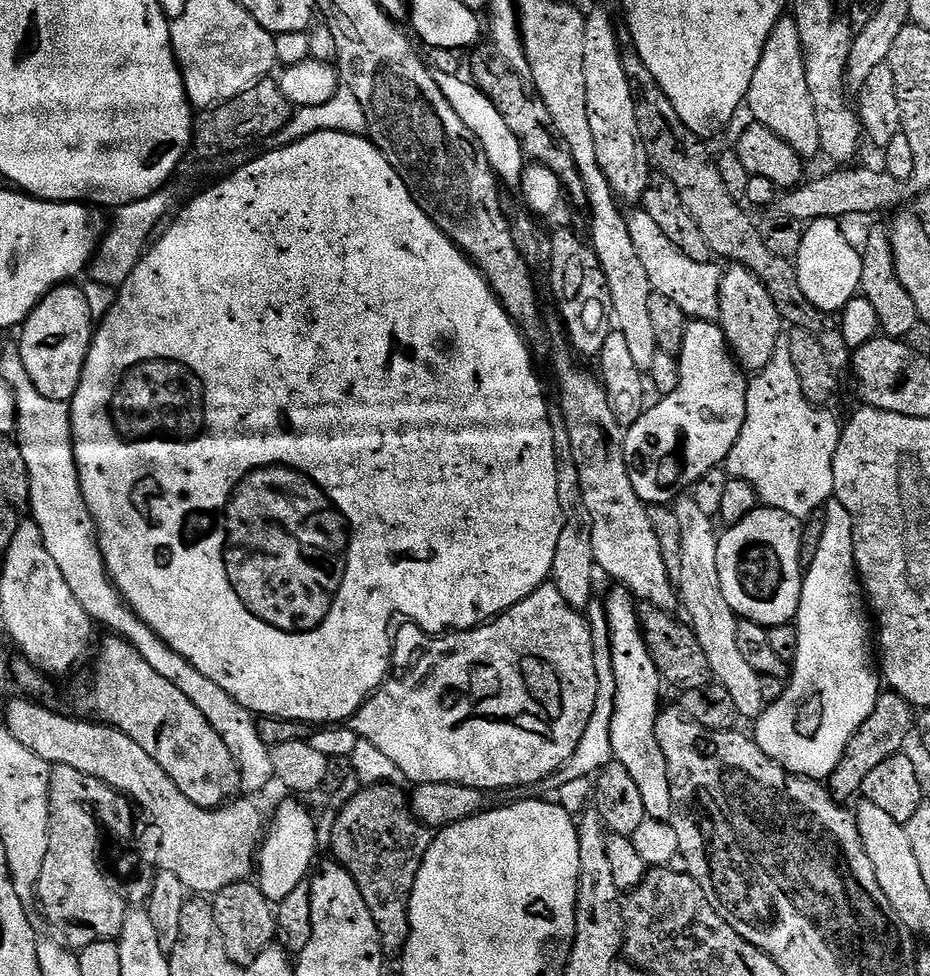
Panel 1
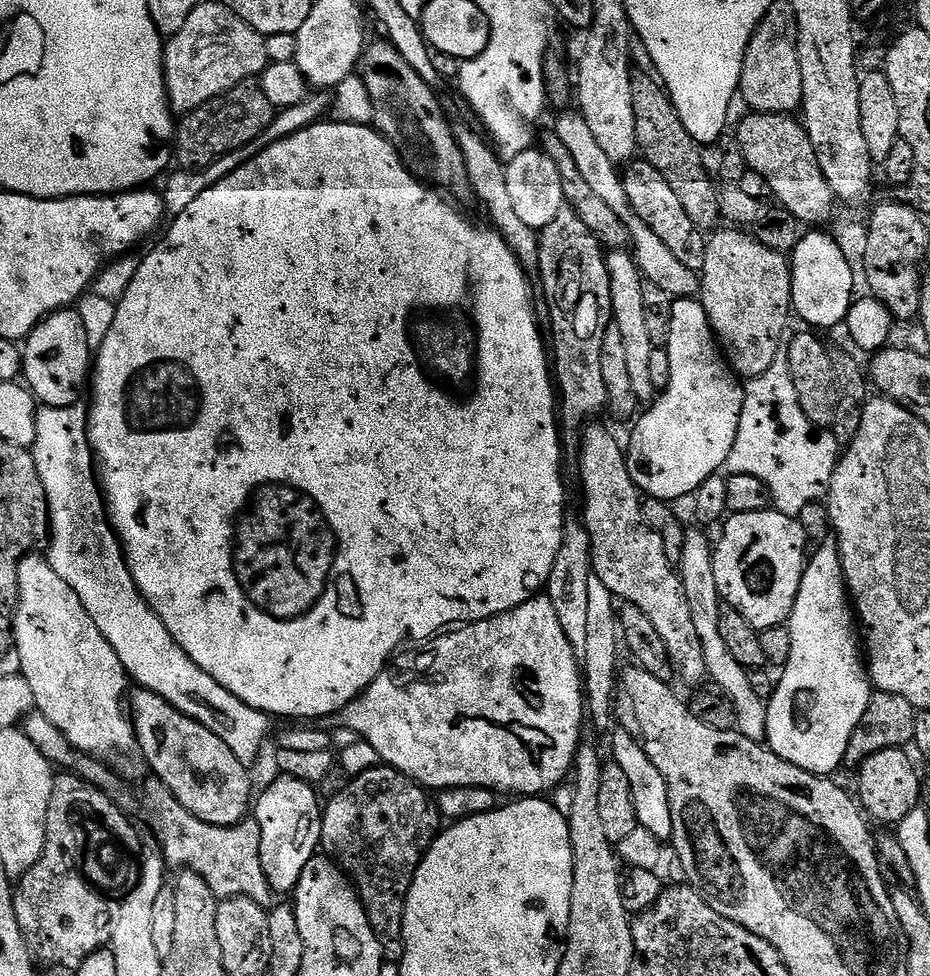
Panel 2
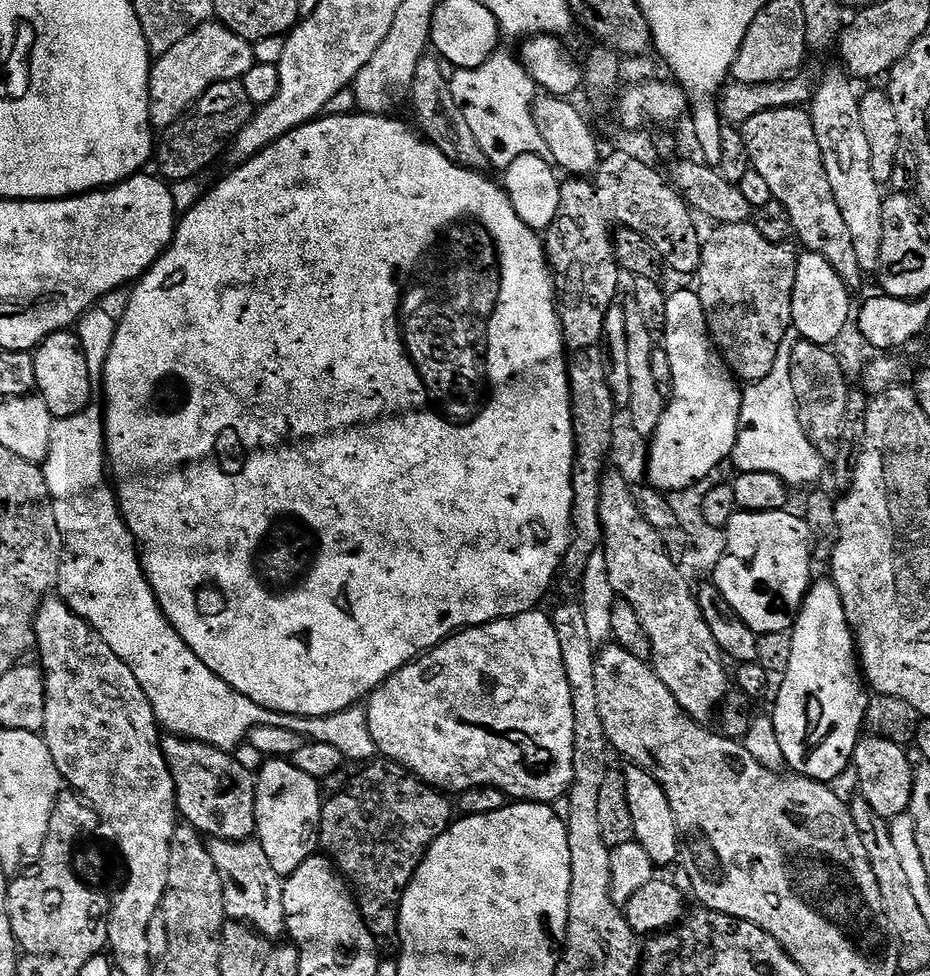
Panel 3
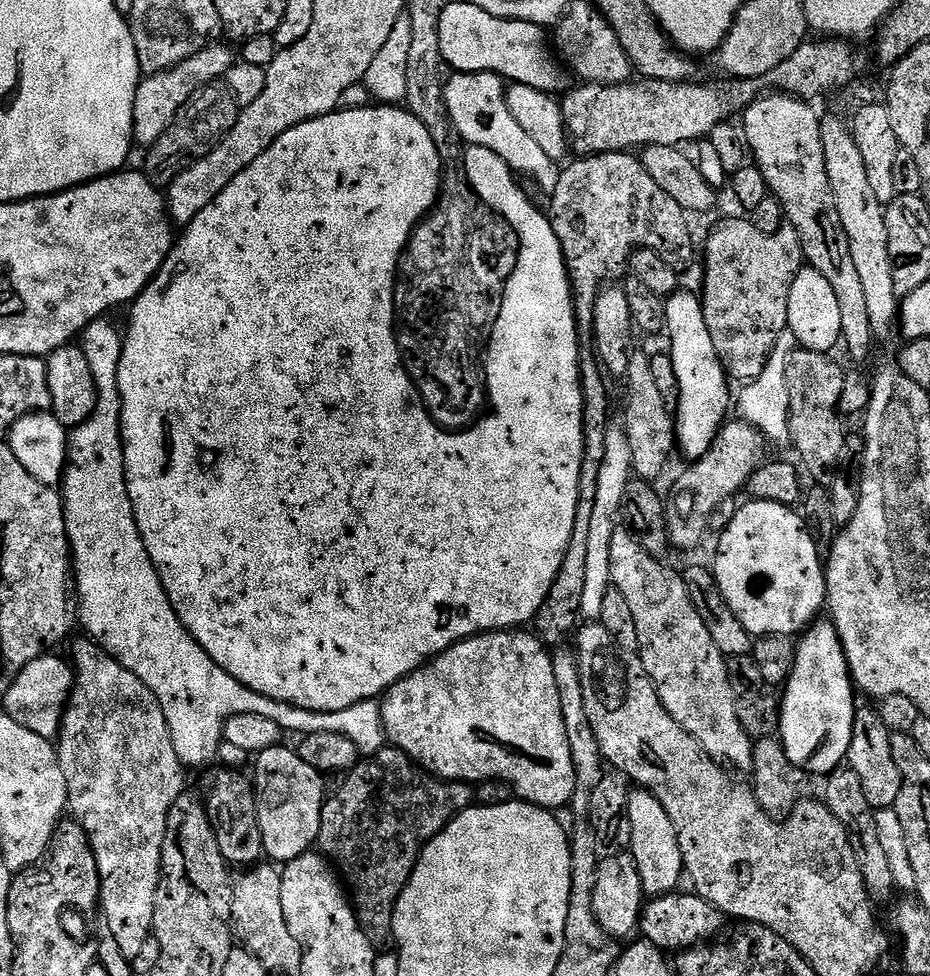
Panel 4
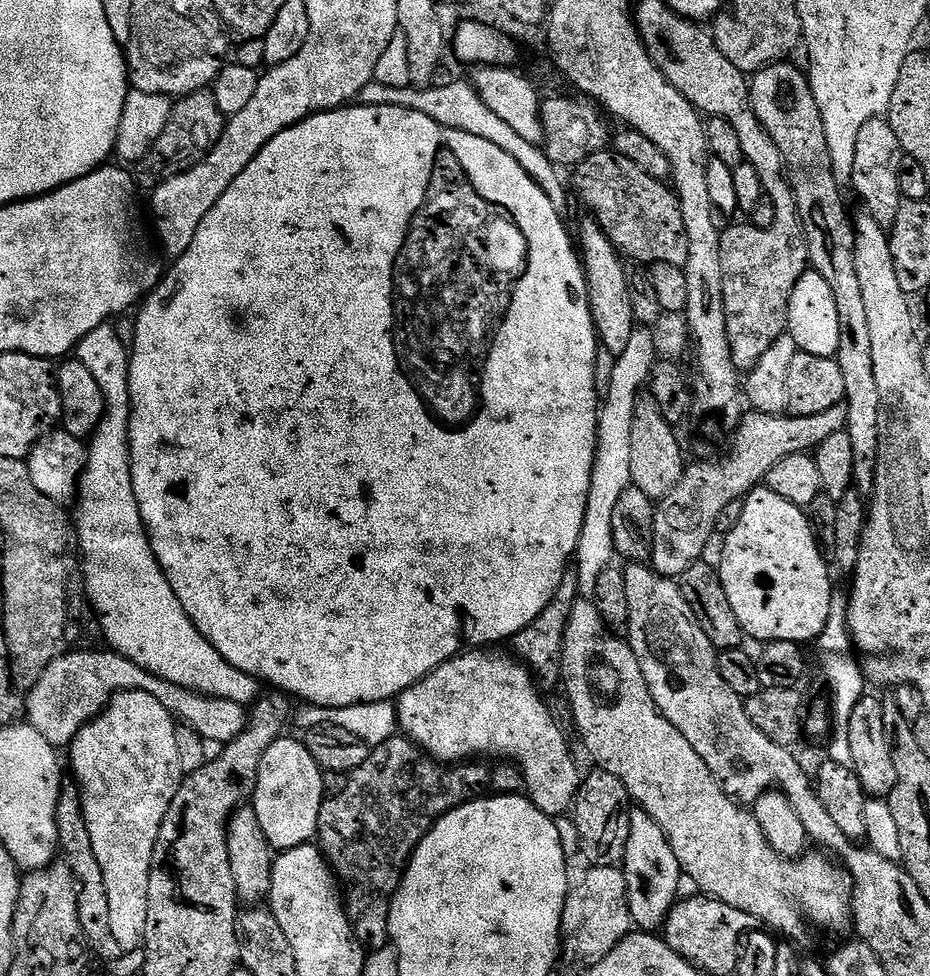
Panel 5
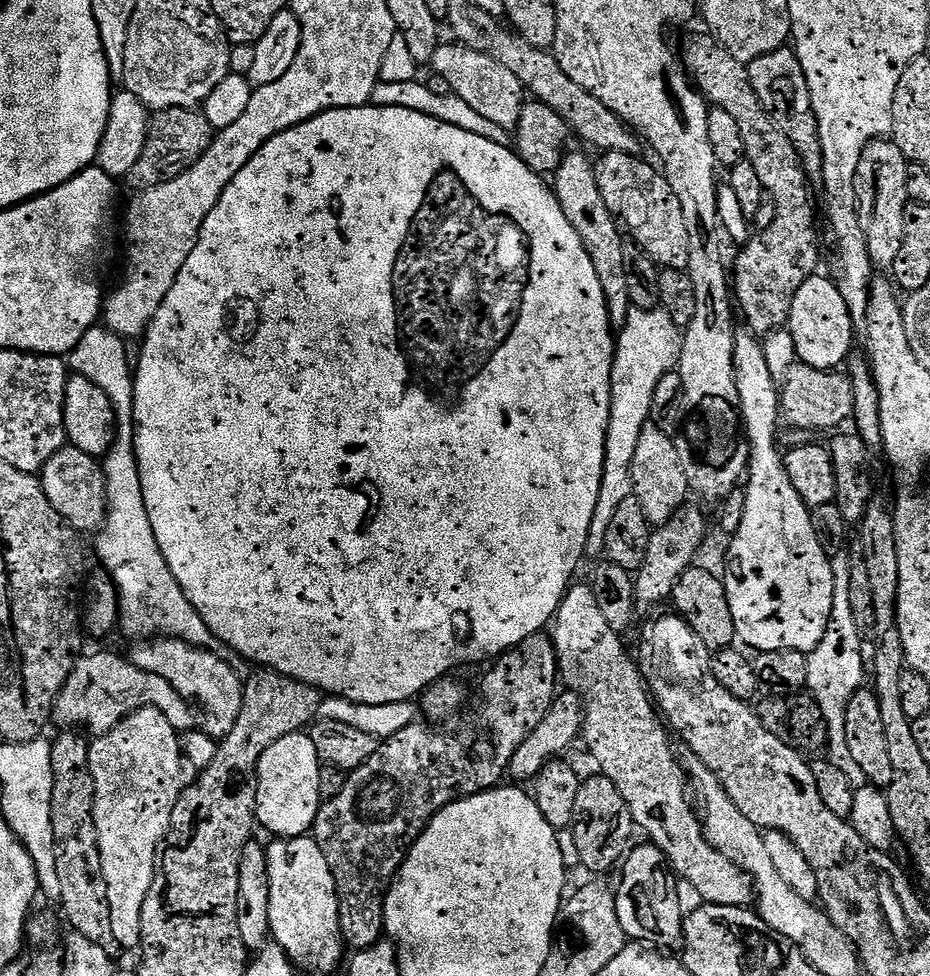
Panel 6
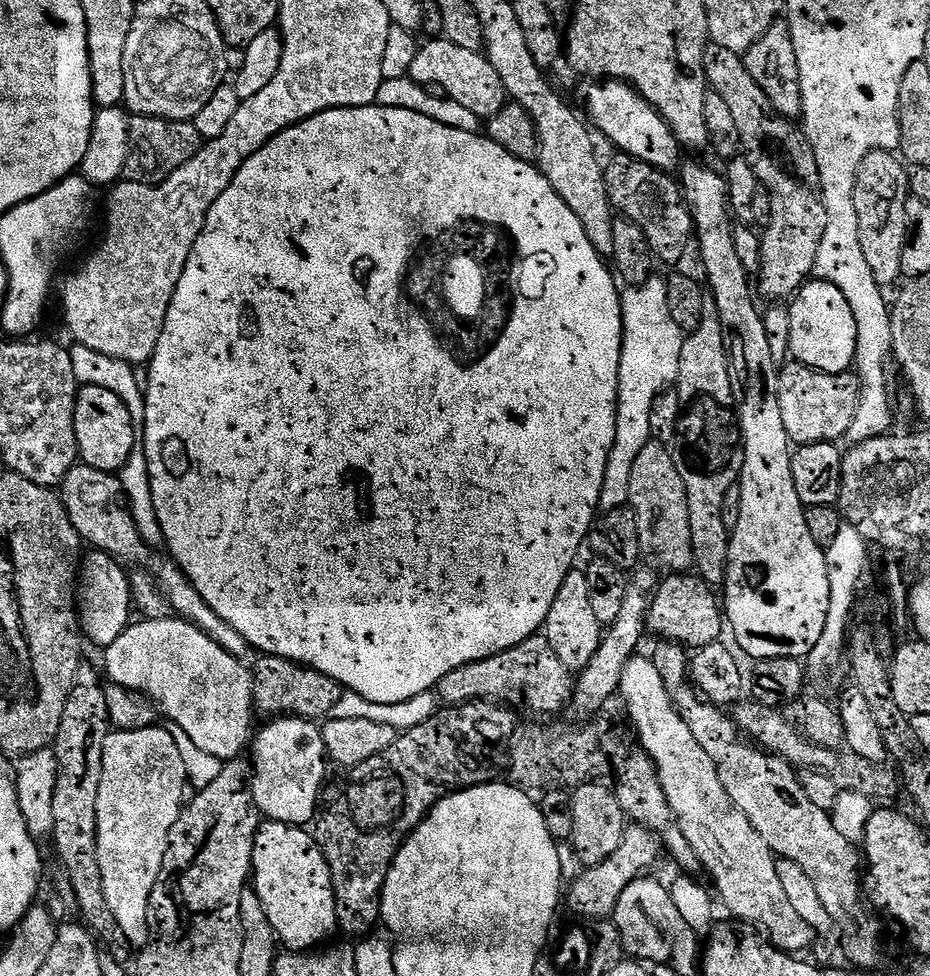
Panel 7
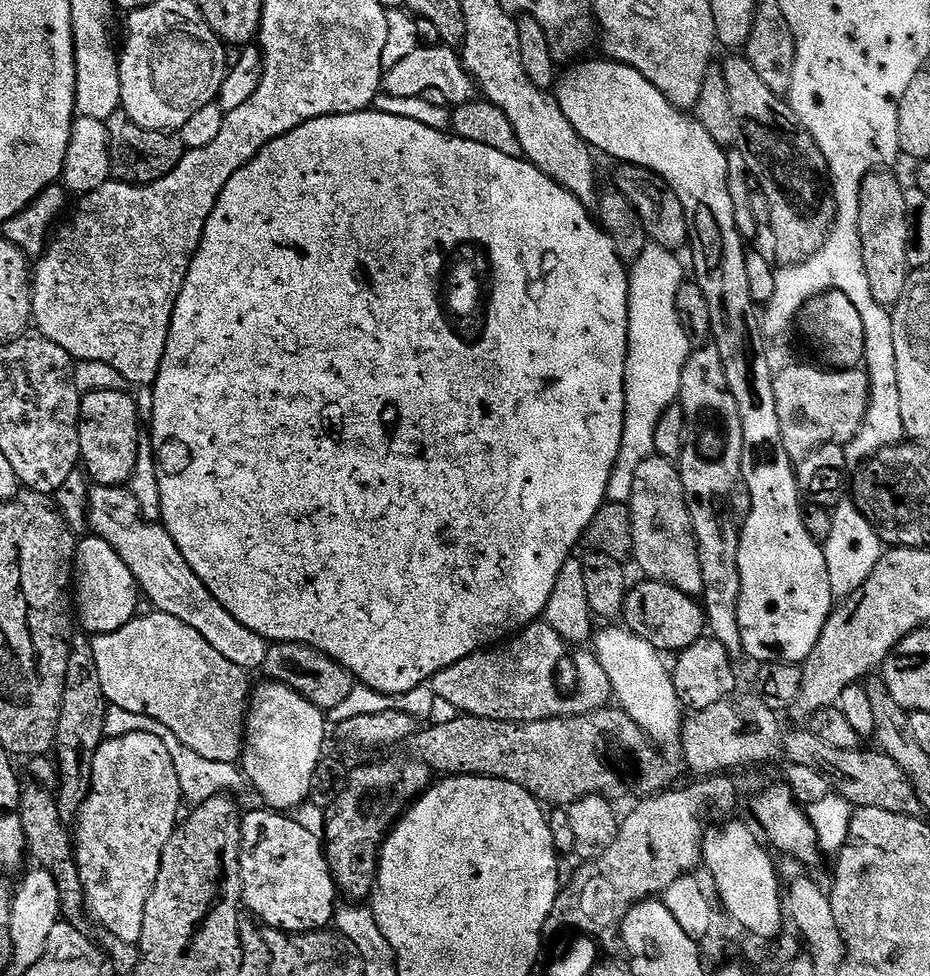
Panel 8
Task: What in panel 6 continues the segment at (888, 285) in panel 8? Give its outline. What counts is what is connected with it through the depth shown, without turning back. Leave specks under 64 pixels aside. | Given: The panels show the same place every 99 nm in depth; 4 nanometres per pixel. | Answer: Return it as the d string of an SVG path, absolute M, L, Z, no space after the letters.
M888 138L872 139L858 158L858 174L854 178L856 205L860 215L862 234L866 234L866 246L877 269L891 269L898 250L902 248L904 211L910 203L906 194L906 170L910 161L895 142Z

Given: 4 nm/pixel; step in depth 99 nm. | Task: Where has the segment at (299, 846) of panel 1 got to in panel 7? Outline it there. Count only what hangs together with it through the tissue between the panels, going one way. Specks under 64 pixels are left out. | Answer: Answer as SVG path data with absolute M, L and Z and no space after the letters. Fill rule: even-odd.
M298 716L272 718L250 744L252 793L261 817L283 824L308 826L317 819L320 787L324 784L326 753L321 725ZM309 823L309 824L308 824Z

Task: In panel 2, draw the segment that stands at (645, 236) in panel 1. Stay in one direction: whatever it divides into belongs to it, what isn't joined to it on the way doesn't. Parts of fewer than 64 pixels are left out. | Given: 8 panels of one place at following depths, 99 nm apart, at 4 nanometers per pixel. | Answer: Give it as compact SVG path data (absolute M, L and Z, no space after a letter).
M579 111L562 113L556 120L554 135L562 142L562 146L566 146L566 150L570 150L570 158L574 158L578 171L582 173L582 178L586 178L594 194L598 194L598 198L602 198L602 202L606 202L606 206L610 206L610 210L614 210L614 214L618 214L618 218L622 218L622 222L628 227L628 233L632 239L630 248L645 281L654 286L662 286L662 290L666 290L666 294L673 298L695 297L700 290L699 275L690 271L686 266L682 266L682 262L678 262L678 258L670 254L666 242L662 242L662 238L658 238L658 234L654 234L654 230L650 230L650 226L646 226L646 222L642 222L642 218L634 214L626 198L624 181L618 171L618 165L610 158L606 158L602 146L598 146L598 141L594 139L590 126L586 126Z

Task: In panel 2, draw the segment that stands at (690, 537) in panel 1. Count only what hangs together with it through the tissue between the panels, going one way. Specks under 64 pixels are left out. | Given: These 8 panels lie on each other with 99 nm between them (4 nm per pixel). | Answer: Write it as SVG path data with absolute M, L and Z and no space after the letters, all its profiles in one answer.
M685 531L682 558L678 565L678 575L682 586L686 590L686 602L690 602L690 618L694 622L694 630L698 630L698 639L702 642L702 658L706 658L707 679L717 684L734 702L736 715L735 731L741 732L746 738L761 742L768 739L768 706L766 701L758 698L750 687L749 669L744 668L730 654L726 642L722 639L722 630L718 627L718 618L722 601L718 582L714 582L714 562L712 553L713 541L707 540L700 532Z

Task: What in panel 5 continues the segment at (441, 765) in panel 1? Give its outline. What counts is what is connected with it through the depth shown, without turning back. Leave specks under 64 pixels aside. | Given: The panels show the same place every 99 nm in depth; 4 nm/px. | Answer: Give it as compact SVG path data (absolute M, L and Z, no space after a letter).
M465 650L452 660L447 660L442 666L438 666L426 678L422 678L414 686L410 686L395 701L396 713L400 719L399 731L407 736L409 740L413 740L423 752L427 752L434 760L439 760L449 766L461 762L471 761L473 758L488 758L484 756L500 756L501 761L511 762L520 767L524 775L524 786L527 795L532 803L538 806L538 810L542 810L550 817L558 817L565 815L575 805L576 794L580 790L580 782L582 779L582 771L576 765L576 760L572 757L572 748L568 745L568 740L564 737L562 729L556 725L556 720L552 717L552 712L548 709L548 704L543 700L541 689L538 687L533 675L528 670L528 665L519 659L508 656L491 656L488 650Z

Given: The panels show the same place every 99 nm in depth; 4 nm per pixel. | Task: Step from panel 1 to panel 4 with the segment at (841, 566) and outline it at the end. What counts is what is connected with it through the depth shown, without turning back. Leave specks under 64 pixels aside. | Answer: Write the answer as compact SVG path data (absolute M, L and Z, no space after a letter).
M821 622L813 623L811 627L809 627L807 631L805 631L803 635L799 637L798 647L796 650L796 665L790 674L788 683L783 685L782 688L784 696L782 695L782 699L780 700L780 730L778 733L778 739L780 743L784 745L785 754L788 755L790 762L796 767L797 770L804 774L809 772L809 774L812 776L820 776L819 778L824 778L837 771L837 769L839 769L841 765L843 765L848 759L850 738L854 734L854 722L856 721L856 709L858 707L856 696L858 697L858 692L852 682L852 673L848 671L848 659L844 653L842 642L838 638L838 630L830 622L824 622L824 624L820 623Z

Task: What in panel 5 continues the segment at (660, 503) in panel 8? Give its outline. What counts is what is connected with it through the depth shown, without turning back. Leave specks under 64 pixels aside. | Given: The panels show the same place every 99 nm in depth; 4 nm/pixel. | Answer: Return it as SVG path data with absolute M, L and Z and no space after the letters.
M650 394L641 395L634 408L634 426L630 429L630 478L632 487L642 490L642 494L649 496L653 502L664 500L666 494L670 494L670 490L678 486L686 467L686 459L684 460L684 452L680 449L680 440L676 437L676 432L677 429L670 422L666 422L666 418L662 418L658 402L654 402Z

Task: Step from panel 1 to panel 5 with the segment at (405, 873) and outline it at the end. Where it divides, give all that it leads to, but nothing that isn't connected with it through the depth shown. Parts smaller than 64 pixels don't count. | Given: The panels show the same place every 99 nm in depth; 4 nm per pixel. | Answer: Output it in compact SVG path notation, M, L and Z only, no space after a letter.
M397 734L375 745L369 751L366 762L350 774L349 780L352 781L337 796L329 795L325 799L320 808L318 847L336 874L344 906L348 909L348 921L352 923L358 942L366 950L389 947L388 923L392 899L422 838L426 838L428 831L447 812L453 812L471 800L481 799L489 791L492 773L489 765L484 764L487 763L461 762L449 766L432 759L407 736Z

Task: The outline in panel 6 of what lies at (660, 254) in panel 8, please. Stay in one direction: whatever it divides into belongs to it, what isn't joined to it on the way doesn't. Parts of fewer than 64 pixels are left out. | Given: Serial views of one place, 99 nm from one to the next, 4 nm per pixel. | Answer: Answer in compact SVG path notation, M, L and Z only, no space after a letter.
M632 308L624 327L619 329L615 337L616 355L612 358L612 377L610 378L610 422L606 434L606 450L604 451L604 473L602 486L598 490L598 506L594 506L594 518L588 535L587 551L589 553L603 553L604 535L614 518L614 510L618 510L618 502L626 502L632 495L632 463L634 450L638 450L638 437L642 430L650 423L654 390L658 390L658 382L666 373L673 371L680 363L682 342L684 337L682 329L670 318L670 314L663 308Z

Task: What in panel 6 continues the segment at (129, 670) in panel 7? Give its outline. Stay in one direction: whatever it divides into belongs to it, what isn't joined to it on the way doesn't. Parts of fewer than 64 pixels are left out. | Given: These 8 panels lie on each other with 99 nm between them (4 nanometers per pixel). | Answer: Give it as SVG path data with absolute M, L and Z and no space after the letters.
M155 637L137 644L139 645L130 653L132 663L148 673L166 678L180 694L196 703L202 712L204 710L206 714L204 716L203 712L202 722L206 732L221 740L234 728L238 715L241 714L244 697L244 680L237 669L218 658L215 652L196 648L184 640Z

